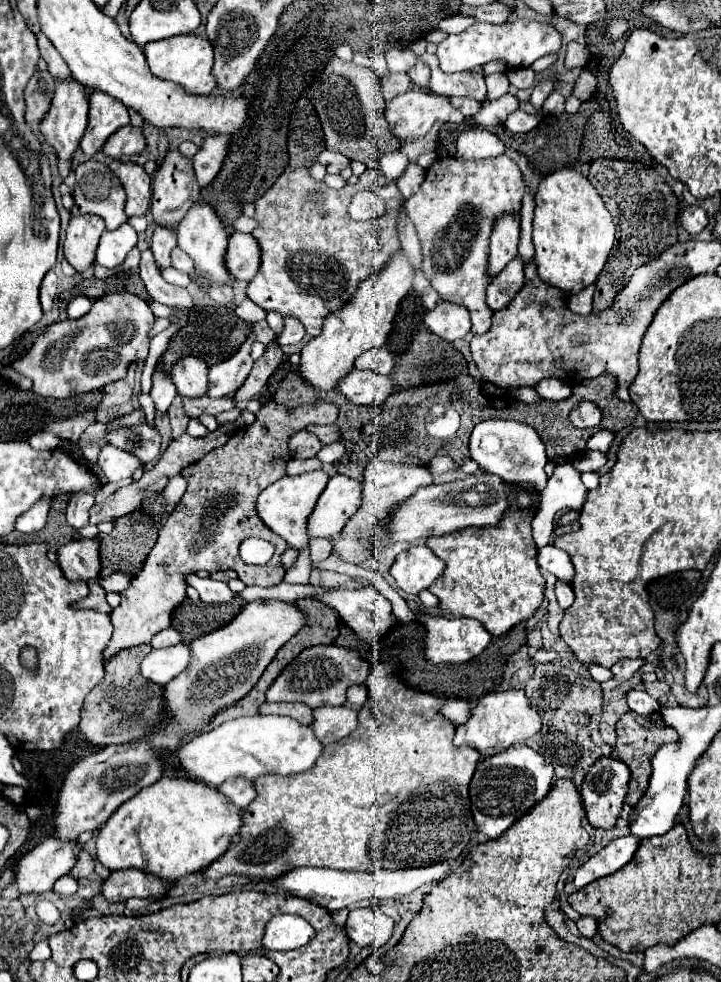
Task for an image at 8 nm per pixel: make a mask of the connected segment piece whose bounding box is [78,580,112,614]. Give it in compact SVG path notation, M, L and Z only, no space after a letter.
M90 580L88 586L90 586L90 592L88 592L88 596L82 602L78 602L78 606L80 608L90 608L90 610L96 610L96 612L110 614L112 612L112 606L106 602L106 592L98 584L98 580Z

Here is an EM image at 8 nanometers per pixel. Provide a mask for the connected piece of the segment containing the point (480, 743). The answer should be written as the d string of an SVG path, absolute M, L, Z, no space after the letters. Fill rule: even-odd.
M506 690L506 692L490 692L478 700L478 704L470 710L470 718L456 728L454 744L470 744L482 756L492 756L506 750L512 744L524 742L540 730L540 714L530 706L524 690Z

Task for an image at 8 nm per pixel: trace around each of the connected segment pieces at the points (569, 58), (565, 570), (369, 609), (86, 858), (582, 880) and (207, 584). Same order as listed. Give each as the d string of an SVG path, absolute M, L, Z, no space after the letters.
M571 41L567 46L564 66L566 68L584 67L590 59L586 46Z
M544 546L538 550L538 566L546 572L552 572L558 580L572 584L574 566L570 562L570 556L556 546Z
M372 584L360 590L338 590L310 598L338 610L340 618L364 640L374 640L394 624L390 602Z
M82 850L82 852L80 852L80 858L78 858L78 862L76 862L76 866L72 868L70 874L72 874L74 878L78 878L78 880L94 874L94 858L92 858L86 850Z
M622 836L612 840L604 850L596 852L586 864L582 864L574 876L574 886L576 890L584 888L586 884L594 882L602 874L612 874L620 870L624 864L628 864L638 848L640 838L634 836Z
M190 576L188 578L188 584L194 586L200 594L200 600L206 602L206 604L212 604L212 602L228 602L234 598L234 594L228 590L228 586L224 582L218 582L218 580L212 580L212 578L200 578L200 576Z

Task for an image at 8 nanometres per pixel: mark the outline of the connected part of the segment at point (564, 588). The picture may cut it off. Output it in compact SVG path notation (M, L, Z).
M556 582L556 598L558 598L558 604L562 610L568 610L574 604L574 592L564 582Z

